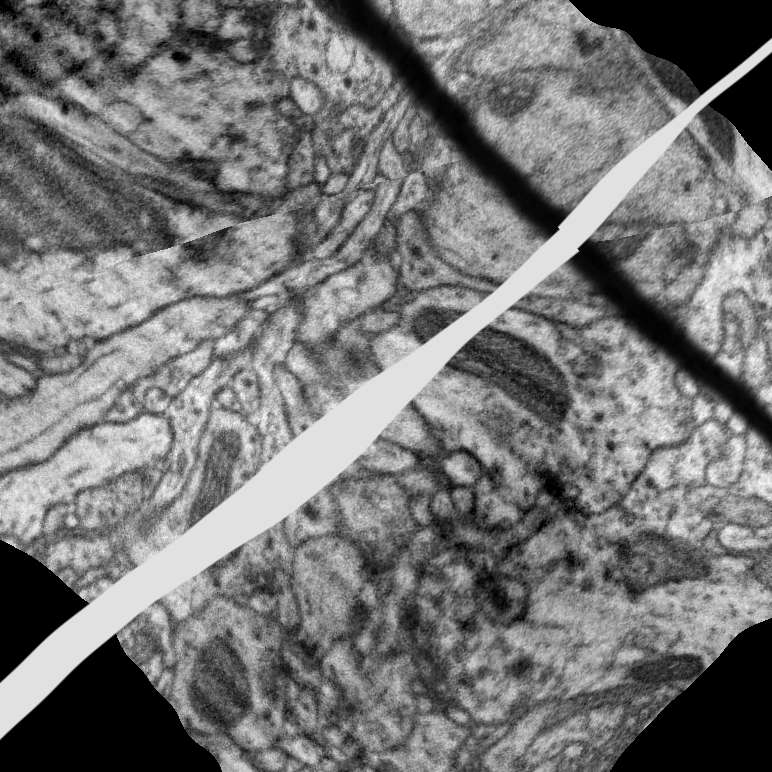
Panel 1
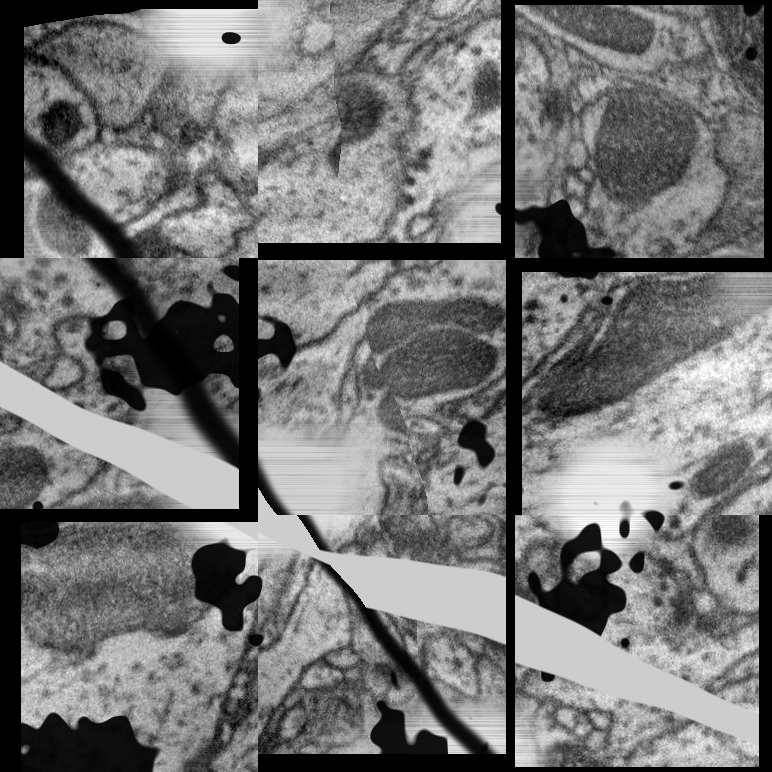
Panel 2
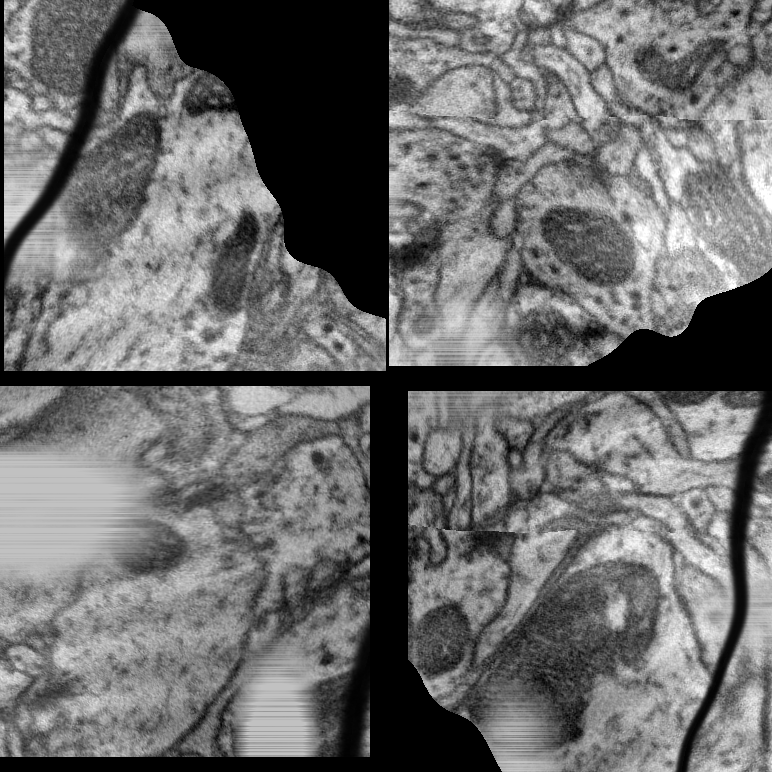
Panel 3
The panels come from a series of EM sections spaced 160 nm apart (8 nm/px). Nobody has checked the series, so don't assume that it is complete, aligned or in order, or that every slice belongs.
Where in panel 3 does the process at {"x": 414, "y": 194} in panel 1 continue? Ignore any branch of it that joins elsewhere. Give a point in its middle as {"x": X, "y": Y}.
{"x": 613, "y": 429}

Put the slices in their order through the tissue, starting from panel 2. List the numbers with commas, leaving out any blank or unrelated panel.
2, 3, 1

